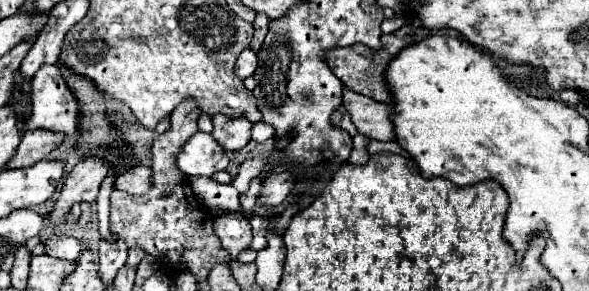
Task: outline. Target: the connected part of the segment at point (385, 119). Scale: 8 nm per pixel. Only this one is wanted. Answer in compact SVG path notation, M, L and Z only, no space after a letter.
M344 89L342 97L344 97L342 105L348 109L354 125L358 127L358 131L362 135L378 139L378 141L394 141L396 139L394 121L392 121L394 105L374 101L370 97L358 95L350 89Z

